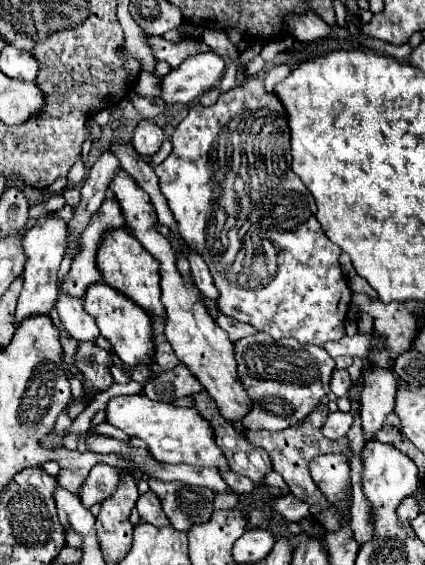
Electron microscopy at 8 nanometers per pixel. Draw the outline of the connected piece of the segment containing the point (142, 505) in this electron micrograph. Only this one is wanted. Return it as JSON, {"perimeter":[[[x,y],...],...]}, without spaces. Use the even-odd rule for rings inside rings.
{"perimeter":[[[151,490],[139,496],[139,500],[137,500],[137,512],[139,512],[141,520],[147,522],[147,524],[153,524],[153,526],[167,526],[169,524],[167,516],[163,514],[159,498]]]}

